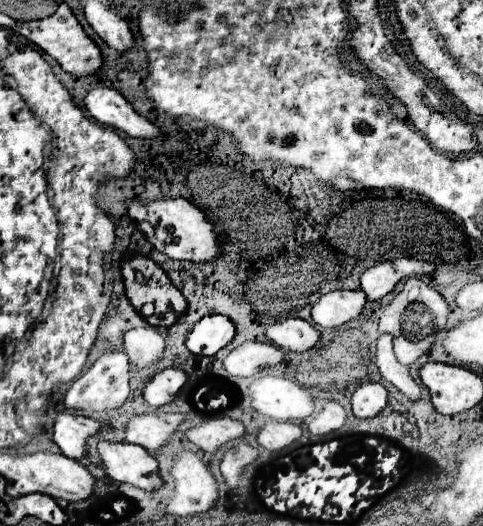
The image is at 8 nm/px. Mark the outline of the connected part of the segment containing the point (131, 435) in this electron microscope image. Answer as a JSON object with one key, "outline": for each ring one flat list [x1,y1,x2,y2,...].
{"outline":[[167,413,167,415,137,415,129,421,127,427,127,443,137,443,145,447,151,453,157,453,161,447,165,447,177,427,185,421,185,413]]}

